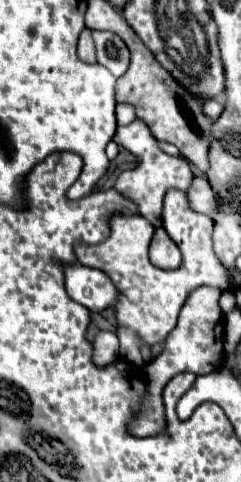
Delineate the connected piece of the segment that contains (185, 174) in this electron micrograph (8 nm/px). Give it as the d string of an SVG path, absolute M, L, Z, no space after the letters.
M133 120L127 126L119 126L113 142L125 146L131 154L137 156L139 166L133 170L123 170L115 182L115 190L121 192L125 198L129 198L133 204L137 204L137 210L143 218L147 218L155 228L161 226L161 212L163 212L163 198L165 192L169 188L175 190L187 190L191 180L193 180L193 172L189 170L189 164L177 156L167 156L163 150L159 150L157 140L151 138L151 132L147 130L147 126L143 126L143 122Z

